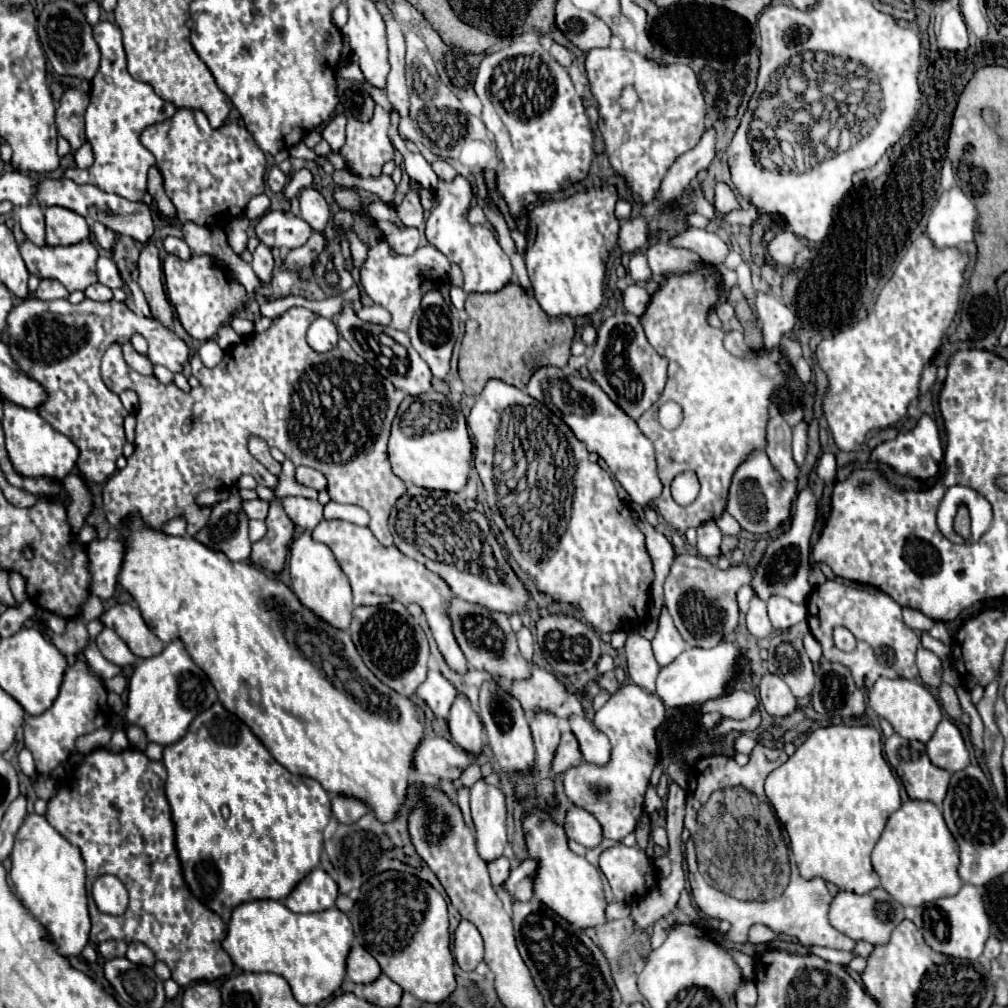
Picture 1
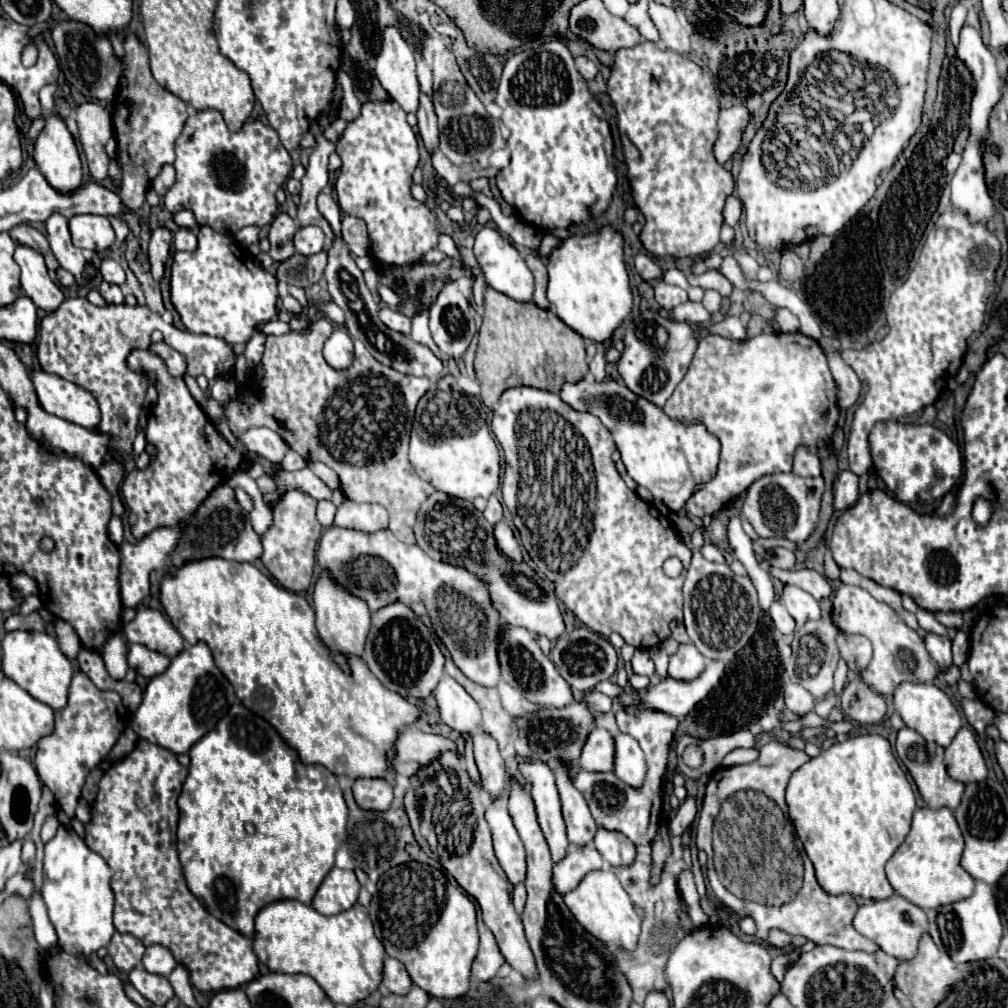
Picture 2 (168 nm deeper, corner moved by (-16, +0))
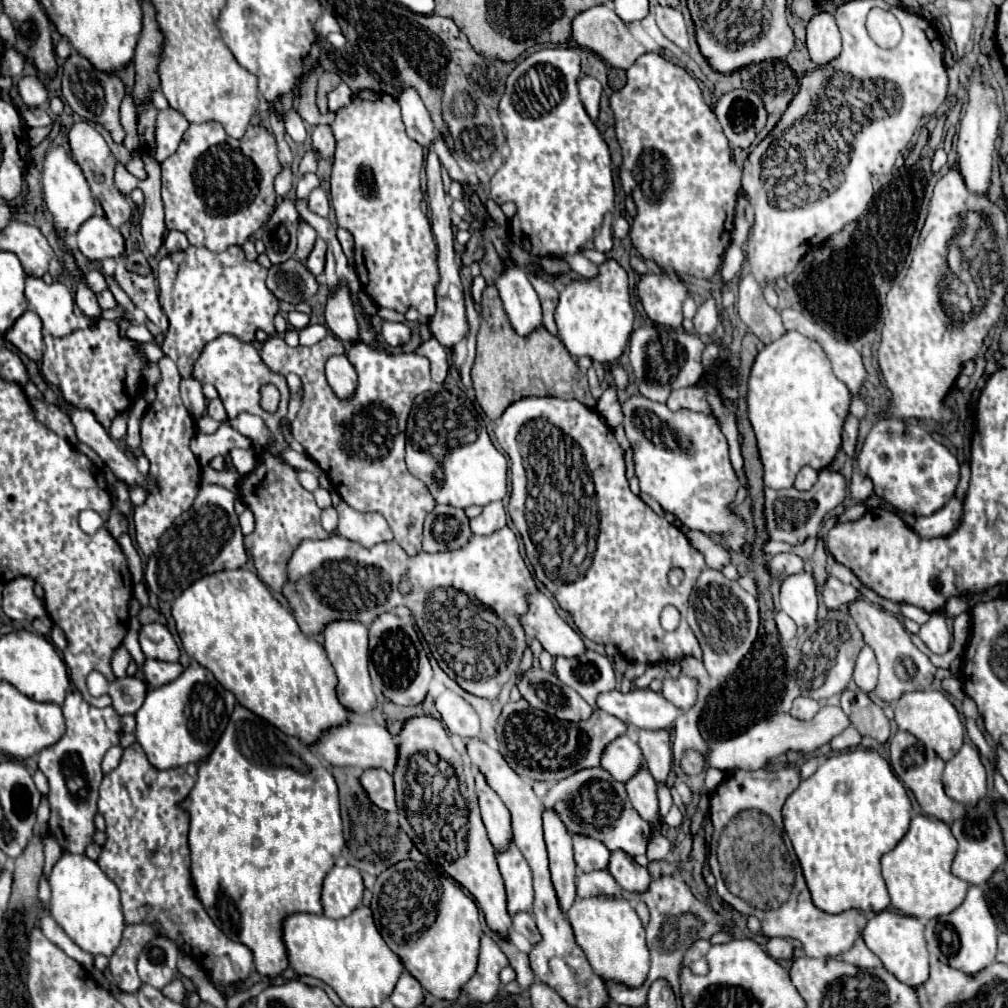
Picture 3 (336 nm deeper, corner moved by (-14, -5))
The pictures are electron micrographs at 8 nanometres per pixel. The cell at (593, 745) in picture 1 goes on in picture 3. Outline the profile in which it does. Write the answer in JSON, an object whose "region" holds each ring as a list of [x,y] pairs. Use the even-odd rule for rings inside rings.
{"region":[[[640,771],[626,783],[628,797],[634,805],[634,809],[640,813],[640,817],[648,823],[662,821],[662,815],[658,811],[658,795],[656,795],[656,781],[652,779],[650,771]]]}

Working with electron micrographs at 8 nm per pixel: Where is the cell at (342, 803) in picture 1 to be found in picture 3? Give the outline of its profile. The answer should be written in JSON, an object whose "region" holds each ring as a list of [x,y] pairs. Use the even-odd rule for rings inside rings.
{"region":[[[366,769],[360,777],[362,787],[370,795],[370,801],[382,807],[384,811],[396,811],[394,801],[394,783],[392,775],[386,769]]]}

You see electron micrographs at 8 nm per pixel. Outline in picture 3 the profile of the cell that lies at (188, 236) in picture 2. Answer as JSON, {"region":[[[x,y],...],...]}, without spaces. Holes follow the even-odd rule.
{"region":[[[168,231],[164,237],[164,247],[168,249],[168,253],[172,251],[186,251],[190,247],[186,235],[182,235],[180,231]]]}

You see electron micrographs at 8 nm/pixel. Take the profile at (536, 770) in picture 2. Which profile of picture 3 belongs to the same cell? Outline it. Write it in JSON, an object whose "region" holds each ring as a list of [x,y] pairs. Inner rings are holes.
{"region":[[[544,811],[544,839],[550,859],[552,885],[558,897],[558,905],[564,913],[576,901],[576,863],[572,851],[572,837],[554,811]]]}

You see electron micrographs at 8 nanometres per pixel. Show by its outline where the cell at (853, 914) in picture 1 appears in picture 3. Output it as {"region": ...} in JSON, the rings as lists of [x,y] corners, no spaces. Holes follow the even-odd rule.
{"region":[[[882,911],[876,913],[868,919],[864,927],[864,941],[870,951],[874,951],[884,967],[902,983],[906,983],[912,989],[918,989],[922,983],[928,981],[930,977],[930,967],[928,967],[928,949],[926,949],[926,939],[924,939],[924,923],[918,917],[908,917],[896,911]]]}

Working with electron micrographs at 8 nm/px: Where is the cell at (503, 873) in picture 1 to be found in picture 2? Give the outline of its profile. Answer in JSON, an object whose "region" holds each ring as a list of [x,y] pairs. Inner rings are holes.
{"region":[[[522,882],[514,884],[514,890],[512,890],[512,900],[514,900],[514,908],[516,908],[516,912],[522,912],[524,902],[526,902],[526,890],[524,890],[524,884],[522,884]]]}

